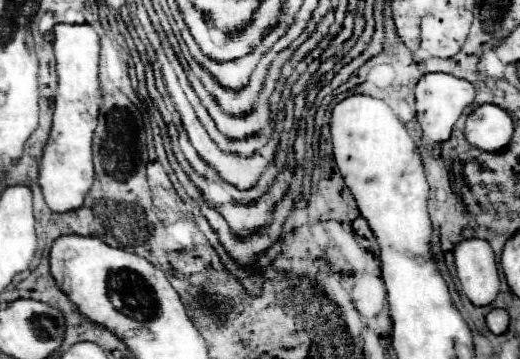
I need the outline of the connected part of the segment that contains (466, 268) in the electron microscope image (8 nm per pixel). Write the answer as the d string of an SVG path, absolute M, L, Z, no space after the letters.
M464 240L454 248L456 276L474 306L488 306L500 290L496 260L486 240Z

